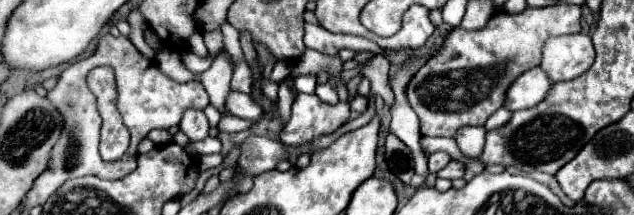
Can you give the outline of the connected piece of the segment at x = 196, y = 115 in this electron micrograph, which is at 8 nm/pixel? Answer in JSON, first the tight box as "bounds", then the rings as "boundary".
{"bounds":[180,110,208,142],"boundary":[[[188,110],[180,122],[180,130],[194,142],[208,136],[208,120],[202,110]]]}

